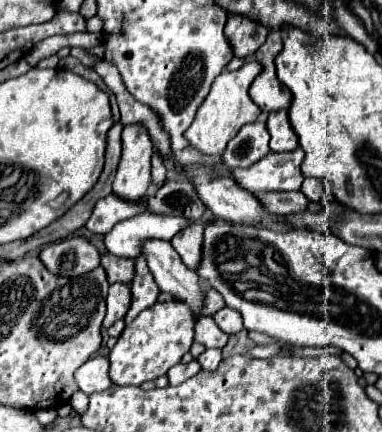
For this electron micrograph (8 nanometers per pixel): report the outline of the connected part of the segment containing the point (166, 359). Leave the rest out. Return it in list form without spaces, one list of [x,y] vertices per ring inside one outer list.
[[[178,299],[166,303],[154,303],[144,309],[128,323],[118,337],[116,345],[110,349],[110,379],[114,385],[142,385],[144,381],[154,381],[176,365],[194,341],[194,315],[190,307]]]

